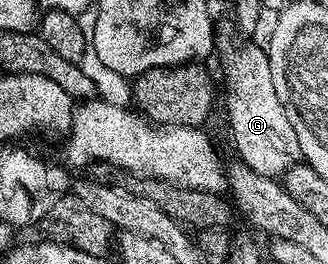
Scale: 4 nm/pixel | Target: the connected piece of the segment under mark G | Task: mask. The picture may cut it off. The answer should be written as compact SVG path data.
M231 19L219 21L214 36L214 48L220 51L224 63L224 92L228 95L228 128L232 131L232 144L239 161L263 176L283 177L302 157L298 146L298 134L286 115L286 106L274 90L274 74L270 74L270 58L263 47L251 44L238 31Z

